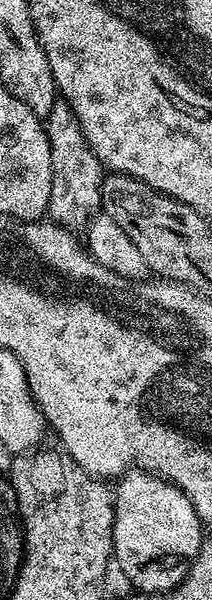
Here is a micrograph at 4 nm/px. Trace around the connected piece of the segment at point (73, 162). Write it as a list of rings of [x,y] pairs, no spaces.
[[[63,100],[53,105],[48,117],[43,120],[45,135],[51,148],[51,196],[48,217],[66,228],[88,227],[101,210],[101,184],[103,167],[95,152],[87,144],[79,128],[75,112]]]

